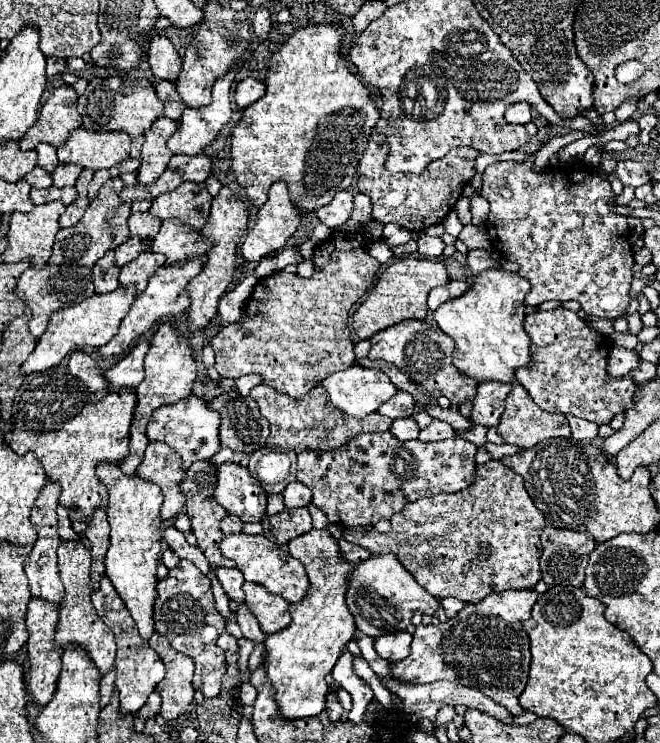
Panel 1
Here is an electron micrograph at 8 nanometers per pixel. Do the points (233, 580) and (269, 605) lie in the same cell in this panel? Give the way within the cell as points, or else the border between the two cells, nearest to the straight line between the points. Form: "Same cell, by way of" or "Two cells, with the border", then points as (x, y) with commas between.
Two cells, with the border (245, 603), (245, 593), (243, 592), (242, 587), (246, 581)

